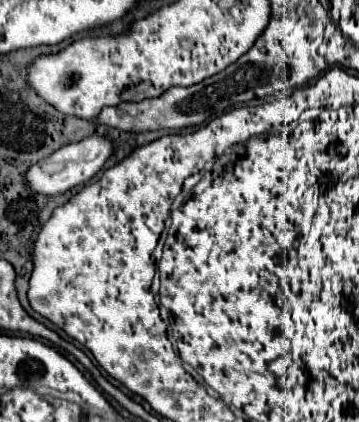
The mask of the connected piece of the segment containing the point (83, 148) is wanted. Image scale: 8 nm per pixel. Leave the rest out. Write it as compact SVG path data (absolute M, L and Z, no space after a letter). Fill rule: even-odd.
M91 136L91 138L81 140L81 142L63 146L57 152L53 152L51 156L47 156L45 160L33 164L25 172L25 184L33 194L45 194L45 196L63 194L63 192L91 180L103 168L105 160L111 156L111 152L113 152L111 142L105 138L99 138L99 136Z

